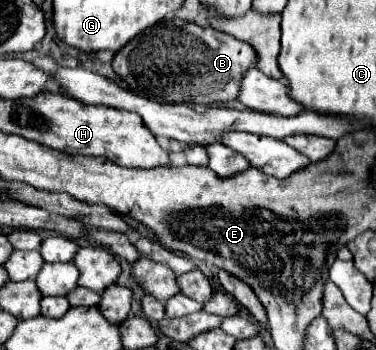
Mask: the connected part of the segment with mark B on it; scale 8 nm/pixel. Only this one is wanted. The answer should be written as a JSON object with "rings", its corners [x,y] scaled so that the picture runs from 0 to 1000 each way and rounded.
{"rings":[[[439,49],[316,140],[295,186],[348,260],[375,277],[434,294],[556,300],[630,277],[636,220],[678,186],[678,146],[652,117],[604,94],[471,49]]]}

